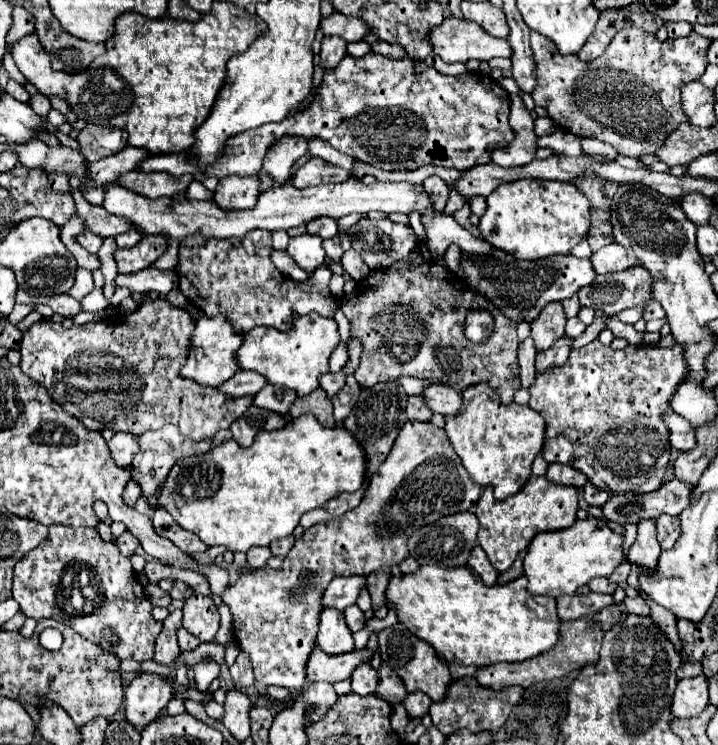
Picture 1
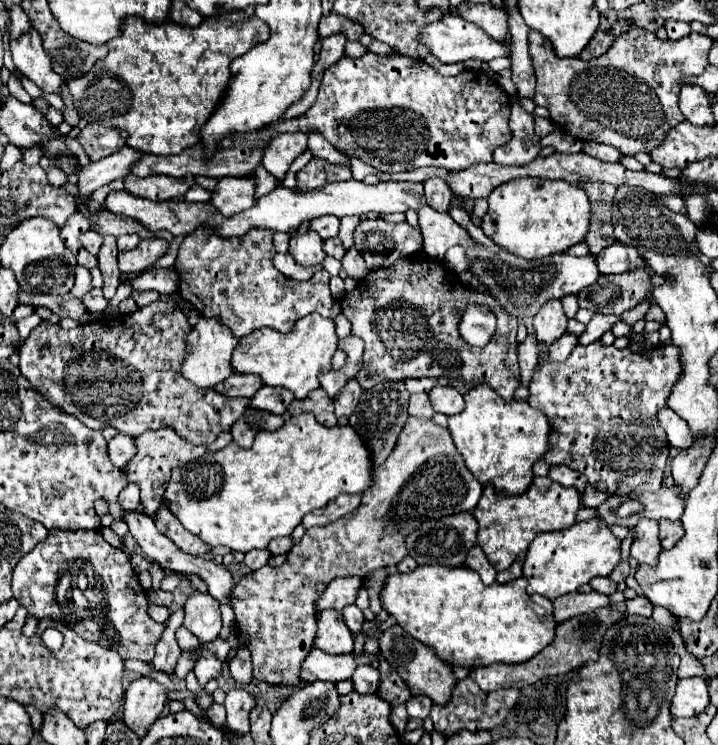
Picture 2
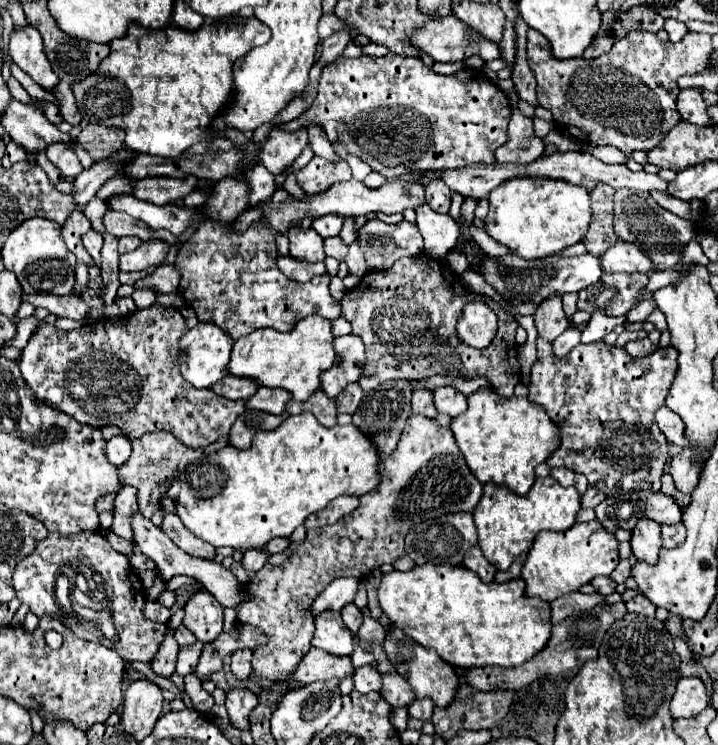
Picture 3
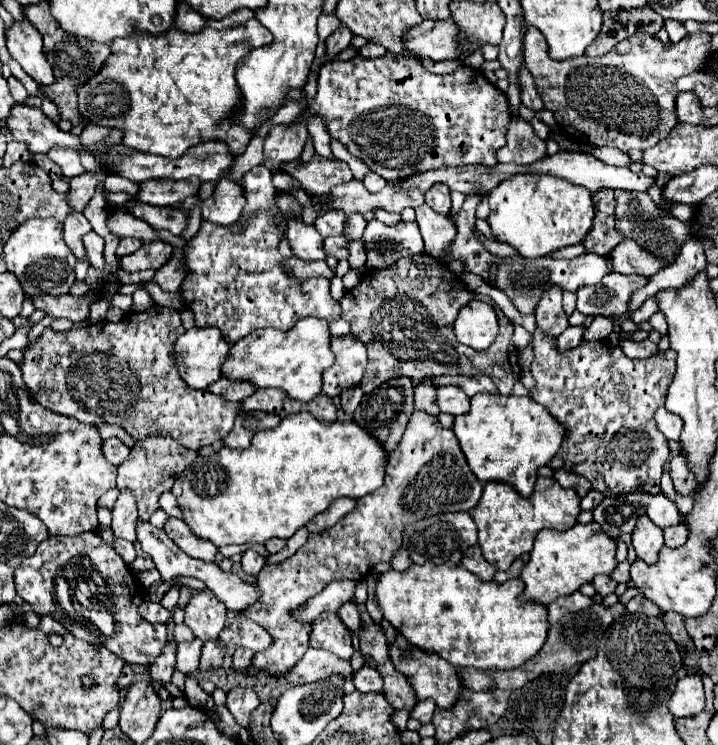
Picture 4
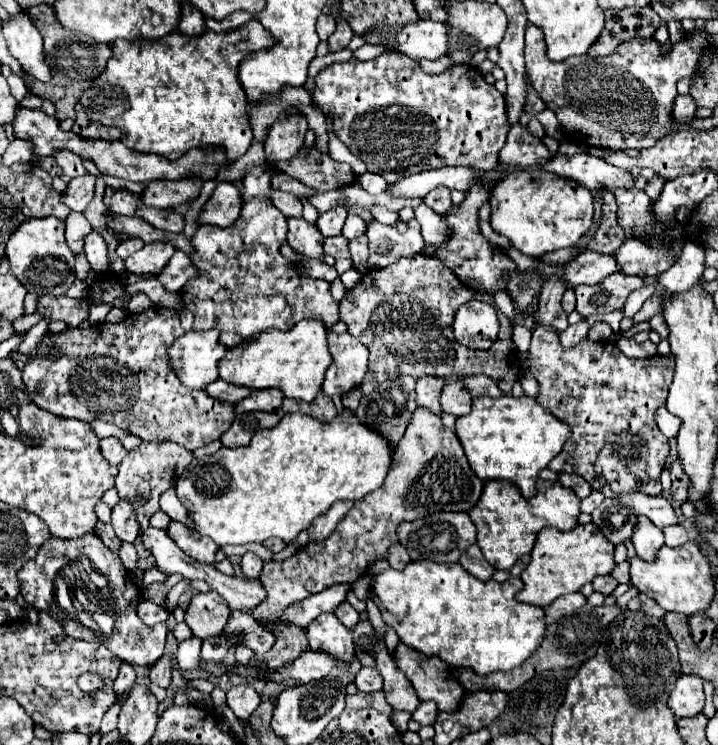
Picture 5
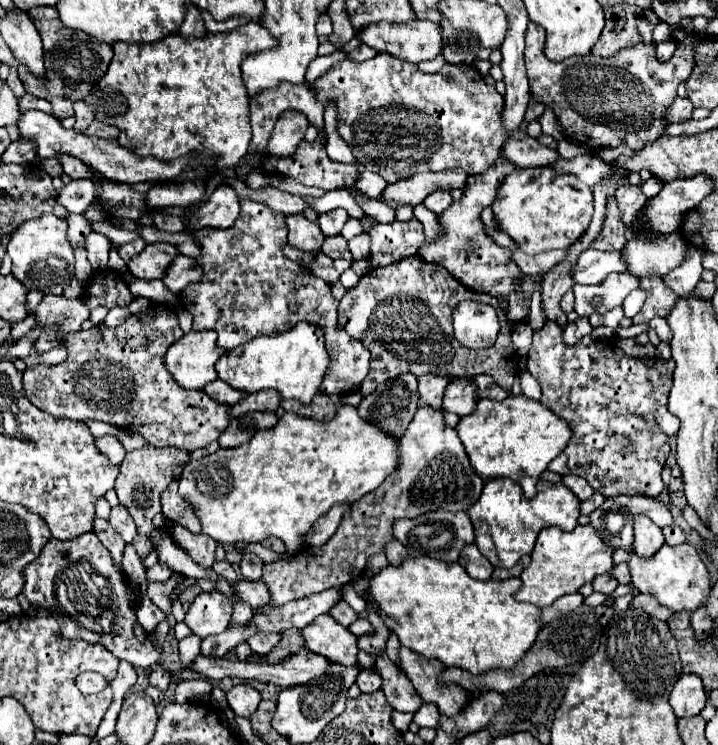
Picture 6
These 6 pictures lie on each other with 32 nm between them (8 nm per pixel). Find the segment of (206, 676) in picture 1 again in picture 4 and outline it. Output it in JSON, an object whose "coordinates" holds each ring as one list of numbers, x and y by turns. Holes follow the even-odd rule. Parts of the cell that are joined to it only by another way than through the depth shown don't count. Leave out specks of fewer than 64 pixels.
{"coordinates":[[208,640,202,646,202,658,200,658,200,670,218,668,218,664,224,658,224,648,218,644,218,640]]}

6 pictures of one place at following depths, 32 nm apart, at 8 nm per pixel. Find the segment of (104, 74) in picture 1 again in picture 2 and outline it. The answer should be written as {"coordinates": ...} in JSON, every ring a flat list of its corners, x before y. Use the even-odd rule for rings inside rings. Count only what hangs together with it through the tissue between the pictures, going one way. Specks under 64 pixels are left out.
{"coordinates":[[238,10,204,18,198,28,188,28,174,22,152,26,144,20,130,18,124,24,122,36,108,42,110,52,98,62,98,66,94,66,94,72,88,72,78,80,68,80,68,88,82,120,126,130,126,144,134,150,158,156,176,156,192,144,198,144,202,126,228,90,232,60,246,54,254,44,266,42,268,38,270,30,260,18,246,16],[32,28,18,38,10,40,10,52,16,68,26,74,44,92,60,92,62,76,50,68,50,58,42,48,38,32]]}

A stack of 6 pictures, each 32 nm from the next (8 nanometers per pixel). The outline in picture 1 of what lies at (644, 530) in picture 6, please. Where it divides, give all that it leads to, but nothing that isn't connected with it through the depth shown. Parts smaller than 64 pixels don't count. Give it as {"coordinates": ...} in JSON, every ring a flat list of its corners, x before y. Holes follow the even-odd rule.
{"coordinates":[[640,520,638,536,628,552,628,562,644,568,656,568,660,556,660,544,656,538,656,520]]}

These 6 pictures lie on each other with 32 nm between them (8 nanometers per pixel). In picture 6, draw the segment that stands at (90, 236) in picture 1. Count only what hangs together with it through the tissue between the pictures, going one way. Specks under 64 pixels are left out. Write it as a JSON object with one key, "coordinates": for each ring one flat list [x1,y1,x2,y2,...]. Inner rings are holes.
{"coordinates":[[92,232,86,238,86,250,88,250,88,260,94,270,106,270,108,268,108,252,110,252,110,240,102,234]]}

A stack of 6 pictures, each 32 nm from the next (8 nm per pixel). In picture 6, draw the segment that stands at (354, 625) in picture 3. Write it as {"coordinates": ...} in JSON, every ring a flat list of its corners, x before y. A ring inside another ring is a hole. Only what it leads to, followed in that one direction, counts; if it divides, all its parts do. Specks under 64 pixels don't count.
{"coordinates":[[340,600,328,614,330,614,334,620,338,620,338,624,342,624,342,626,350,626,350,624,358,618,358,614,356,614,344,600]]}

